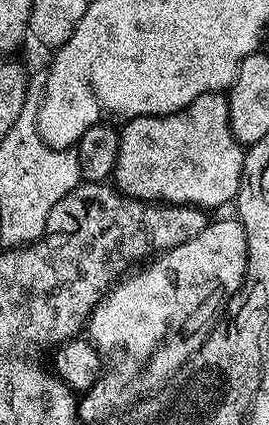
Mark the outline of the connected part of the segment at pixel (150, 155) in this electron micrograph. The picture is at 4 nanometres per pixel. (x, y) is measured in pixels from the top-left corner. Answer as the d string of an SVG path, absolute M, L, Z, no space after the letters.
M212 91L206 95L201 95L191 106L184 107L182 111L176 111L173 115L136 115L134 119L128 120L124 126L120 128L121 148L119 149L119 161L117 162L117 168L113 171L112 178L112 182L118 191L122 191L125 195L131 195L136 199L147 199L159 203L190 203L193 207L203 207L206 209L221 207L224 203L232 204L236 200L237 191L241 188L246 148L235 137L235 133L231 133L229 101L222 92Z

